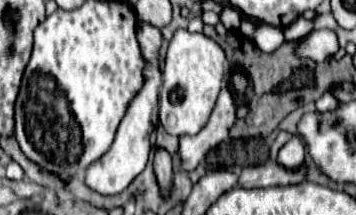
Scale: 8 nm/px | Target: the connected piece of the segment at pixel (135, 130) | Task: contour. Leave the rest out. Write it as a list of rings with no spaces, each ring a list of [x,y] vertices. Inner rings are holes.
[[[140,23],[136,37],[138,37],[140,53],[142,53],[144,63],[146,63],[144,85],[136,93],[132,103],[128,105],[126,115],[116,131],[116,139],[114,139],[112,147],[104,153],[104,157],[100,157],[100,161],[92,163],[86,171],[86,185],[102,195],[114,195],[114,193],[124,191],[132,183],[132,179],[144,171],[148,155],[150,155],[150,133],[152,133],[154,125],[158,123],[158,89],[162,87],[162,71],[160,71],[162,33],[158,27],[154,27],[150,23]]]

